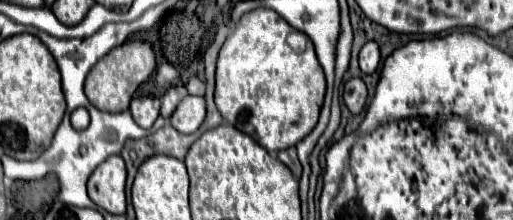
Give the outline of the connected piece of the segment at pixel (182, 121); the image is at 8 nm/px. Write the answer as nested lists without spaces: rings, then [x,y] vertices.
[[[186,96],[184,102],[172,114],[170,124],[182,134],[192,134],[192,132],[196,132],[200,128],[204,118],[206,118],[206,102],[204,102],[204,98]]]

